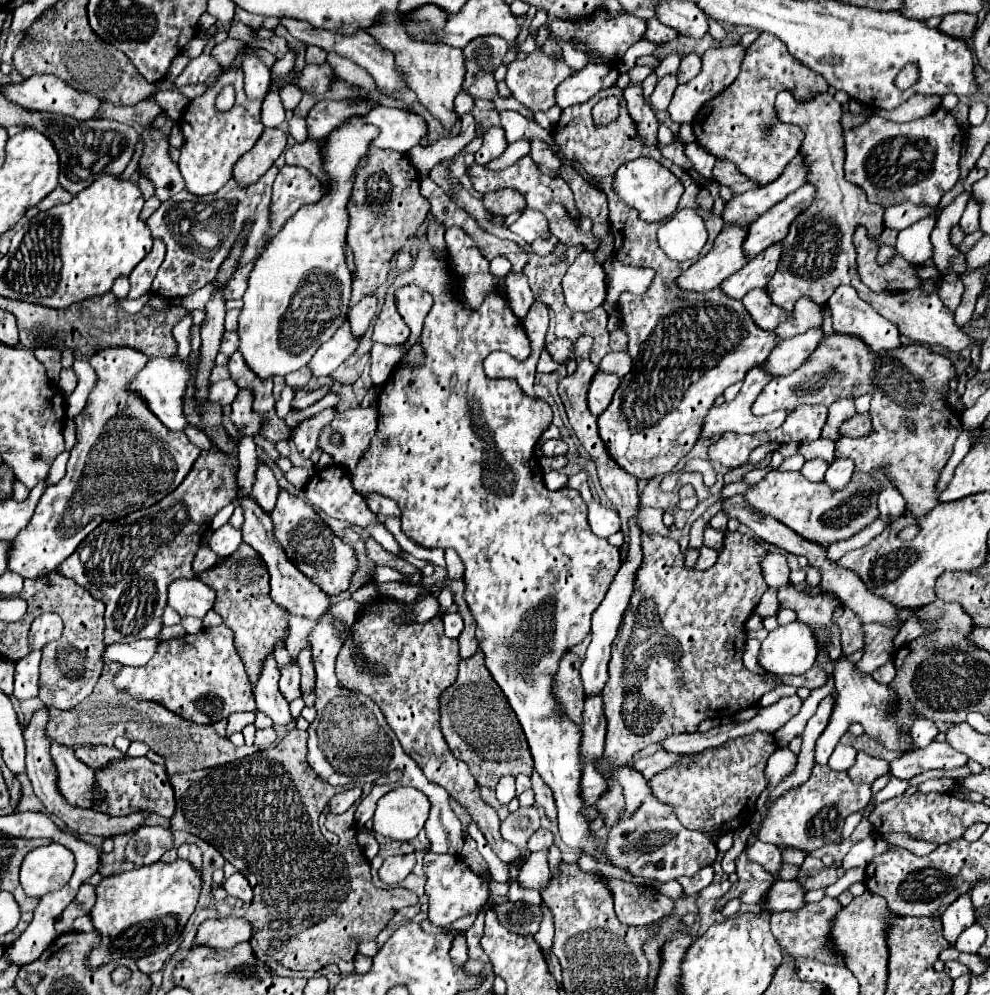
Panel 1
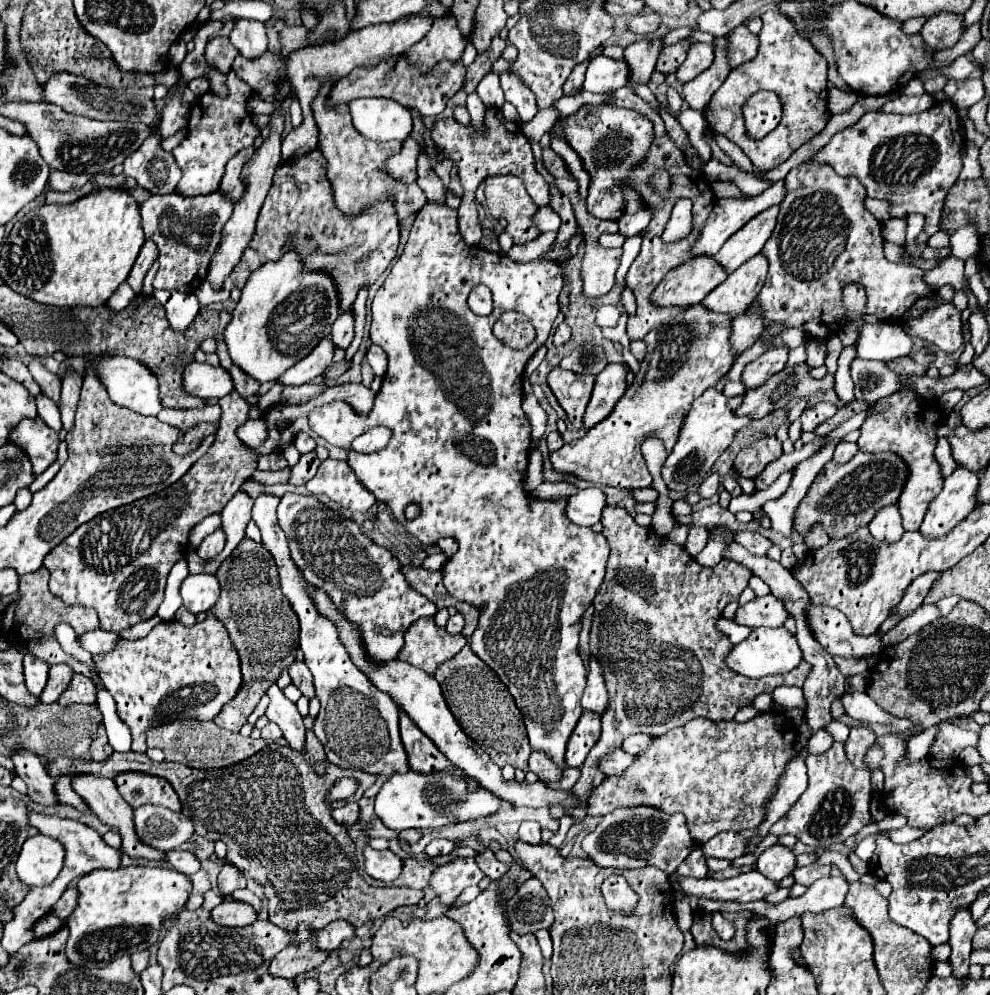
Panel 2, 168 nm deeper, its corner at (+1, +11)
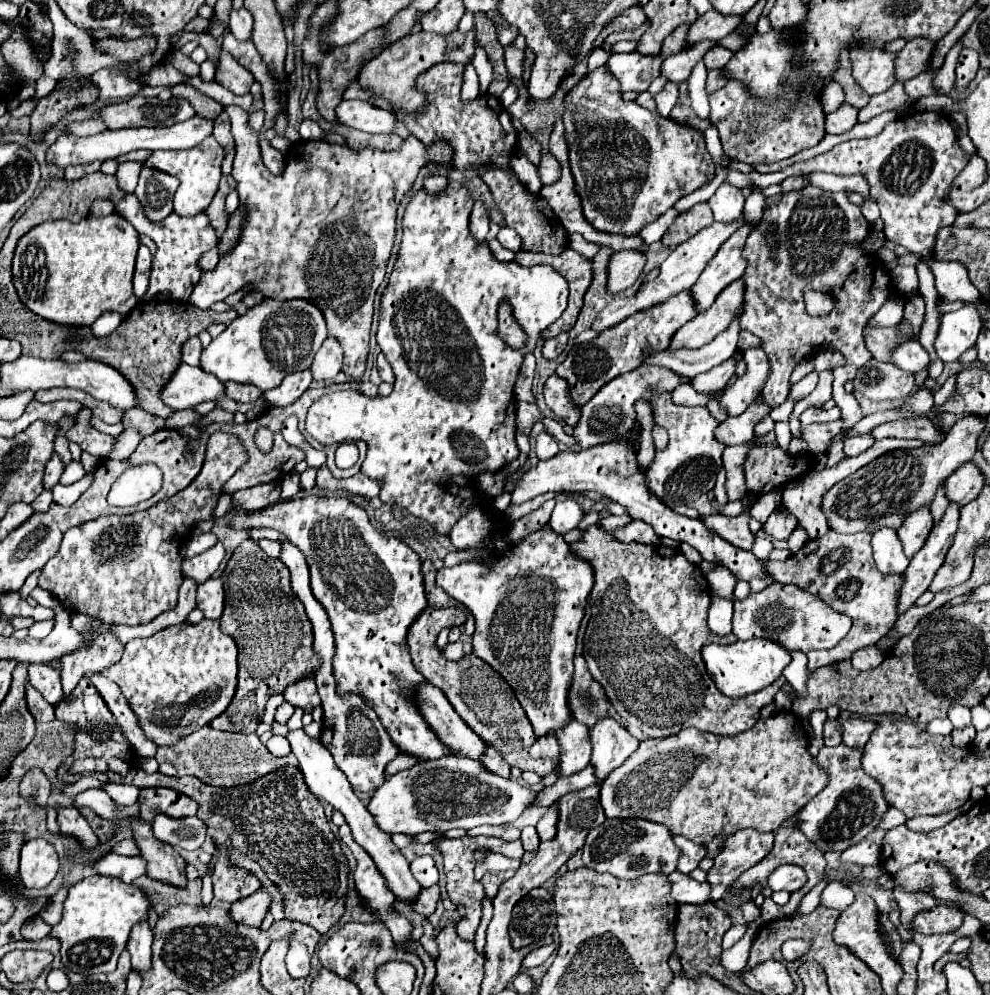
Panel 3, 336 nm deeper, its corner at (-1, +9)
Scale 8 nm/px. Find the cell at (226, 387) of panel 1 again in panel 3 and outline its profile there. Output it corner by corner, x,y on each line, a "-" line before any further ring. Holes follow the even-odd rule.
186,363
178,365
160,391
164,405
174,411
190,409
202,401
214,401
216,397
224,397
224,385
216,377
202,373
200,367
190,367

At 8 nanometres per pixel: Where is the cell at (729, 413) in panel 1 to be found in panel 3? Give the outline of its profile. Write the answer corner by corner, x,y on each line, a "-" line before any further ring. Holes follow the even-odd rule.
654,395
652,409
656,425
668,431
670,441
664,451
656,451
652,465
646,469
646,487
670,509
676,505
688,505
714,487
716,475
722,469
720,457
724,445
714,441
714,429
718,427
718,421
710,417
706,407
674,405
670,395

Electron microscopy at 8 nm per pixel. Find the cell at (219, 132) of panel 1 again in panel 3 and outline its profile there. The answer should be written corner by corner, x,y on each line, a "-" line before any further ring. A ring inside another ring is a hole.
206,137
198,147
192,147
188,151
152,151
152,155
146,159
144,165
180,179
180,187
174,197
174,213
182,217
194,217
210,205
214,193
218,191
218,183
222,177
220,173
222,159
224,149
218,145
214,137

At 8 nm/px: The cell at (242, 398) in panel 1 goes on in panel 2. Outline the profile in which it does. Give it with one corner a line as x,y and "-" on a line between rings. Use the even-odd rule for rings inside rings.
232,391
232,393
220,399
219,405
222,409
222,415
219,421
219,429
215,435
215,441
210,445
208,453
206,453
204,457
200,457
200,459
190,467
190,471
180,479
180,483
174,483
174,485
168,487
168,489
158,491
156,495
148,495
148,497
138,499
138,501
134,501
134,503
130,503
130,505
118,507
116,511
108,511
108,513
100,515
100,519
92,519
92,523
84,523
84,527
80,527
80,531
76,531
76,535
72,535
72,539
66,539
64,543
60,543
60,547
56,547
56,551
52,551
52,555
48,555
48,559
44,559
44,567
50,571
50,591
52,591
54,595
58,595
64,603
70,603
70,605
80,603
80,605
86,605
86,607
96,609
98,615
100,615
100,627
102,627
102,629
120,633
120,631
130,629
132,625
136,625
136,623
140,623
140,621
146,621
146,619
150,619
150,617
156,615
156,609
158,609
160,603
162,603
166,577
168,577
172,565
174,565
176,561
180,561
180,559
186,555
186,551
188,551
188,535
190,535
190,529
192,529
196,523
200,523
204,517
208,517
210,513
222,511
224,505
226,505
226,503
234,497
234,493
242,487
242,483
256,471
256,465
258,465
258,461
256,461
256,451
252,451
252,449
247,447
236,435
237,428
249,420
248,413
251,406
238,394
238,391

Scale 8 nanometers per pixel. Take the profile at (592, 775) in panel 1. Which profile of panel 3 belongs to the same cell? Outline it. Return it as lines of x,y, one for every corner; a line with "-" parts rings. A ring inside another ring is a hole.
446,755
434,761
418,761
410,769
386,779
374,791
366,809
384,833
418,835
422,831
446,833
454,827
472,829
486,823
508,825
534,801
534,797
536,791
486,771
474,759

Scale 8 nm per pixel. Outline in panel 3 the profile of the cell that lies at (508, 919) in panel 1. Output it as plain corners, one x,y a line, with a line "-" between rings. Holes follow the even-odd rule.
538,887
524,895
514,911
508,925
512,949
522,949
532,943
542,941
546,935
552,935
556,929
556,911
552,895

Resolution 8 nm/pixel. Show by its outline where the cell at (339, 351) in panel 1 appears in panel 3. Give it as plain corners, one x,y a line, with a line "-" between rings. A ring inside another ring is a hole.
306,369
302,373
290,373
290,377
286,377
286,381
282,381
280,387
276,387
272,391
264,391
262,399
270,407
288,407
296,399
300,399
300,395
310,387
310,383
312,383
310,369

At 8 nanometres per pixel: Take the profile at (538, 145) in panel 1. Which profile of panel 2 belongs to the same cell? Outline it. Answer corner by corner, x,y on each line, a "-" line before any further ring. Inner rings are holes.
508,71
502,73
500,75
500,87
504,89
506,101
510,101
516,107
522,122
532,120
538,113
536,99
534,99
532,91
528,91
528,87
524,87
516,79
516,75
508,75

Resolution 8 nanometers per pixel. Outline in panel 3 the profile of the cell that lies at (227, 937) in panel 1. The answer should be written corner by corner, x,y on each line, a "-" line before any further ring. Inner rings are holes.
260,889
258,893
254,893
254,895
250,895
250,897
242,899
242,901
232,903
230,915
234,917
234,921
240,921
242,925
260,927
260,923
264,921
270,905
272,905
270,893

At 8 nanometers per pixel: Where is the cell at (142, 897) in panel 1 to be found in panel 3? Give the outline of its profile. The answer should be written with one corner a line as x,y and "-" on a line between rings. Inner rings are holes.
94,875
72,885
64,901
62,921
50,931
50,937
60,941
62,965
82,975
114,971
120,953
126,949
132,925
148,917
148,907
150,901
138,887
126,885
116,877

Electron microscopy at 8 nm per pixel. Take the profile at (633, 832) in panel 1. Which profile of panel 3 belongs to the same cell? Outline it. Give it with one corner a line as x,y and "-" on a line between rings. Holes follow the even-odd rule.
606,819
600,827
594,827
584,843
582,849
582,863
600,873
612,873
618,879
638,879
646,873
672,873
678,865
678,847
672,841
672,835
664,825
644,821
644,819

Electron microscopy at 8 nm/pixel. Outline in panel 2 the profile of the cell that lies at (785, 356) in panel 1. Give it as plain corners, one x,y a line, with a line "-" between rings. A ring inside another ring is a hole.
780,345
774,349
768,349
764,355
760,355
756,361
748,363
742,373
742,383
746,389
760,387
764,381
768,381
772,375
780,373
780,369
786,367
788,361
788,347

